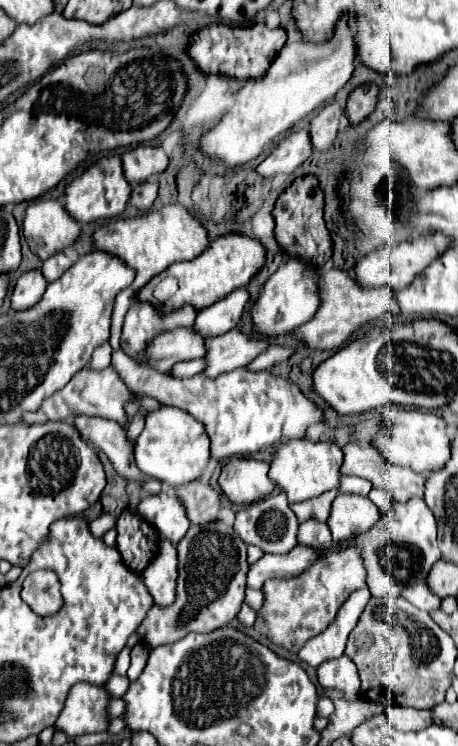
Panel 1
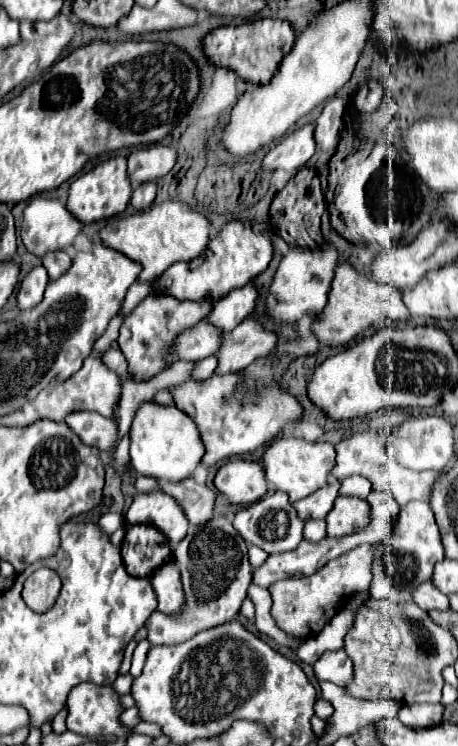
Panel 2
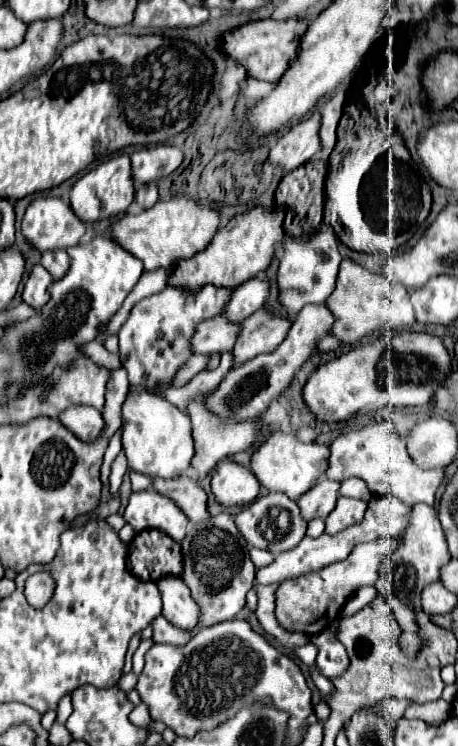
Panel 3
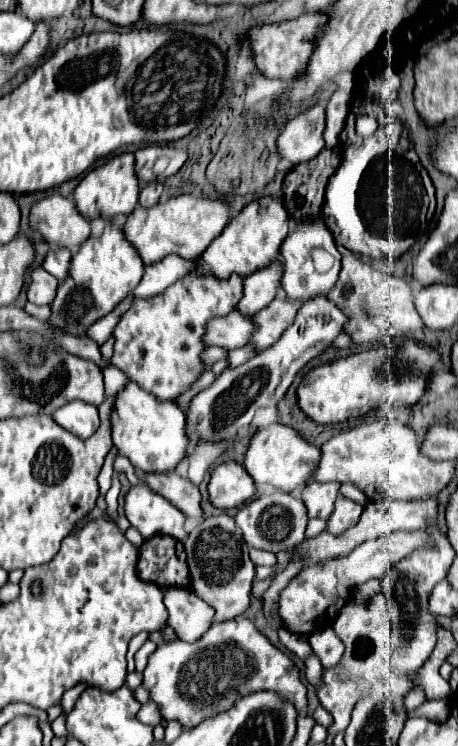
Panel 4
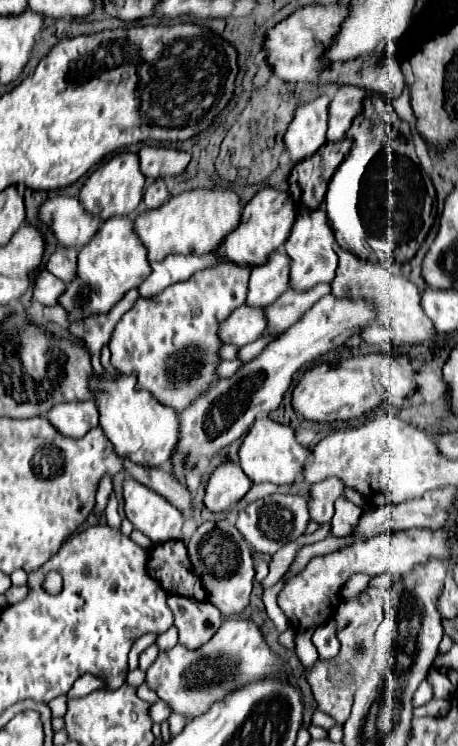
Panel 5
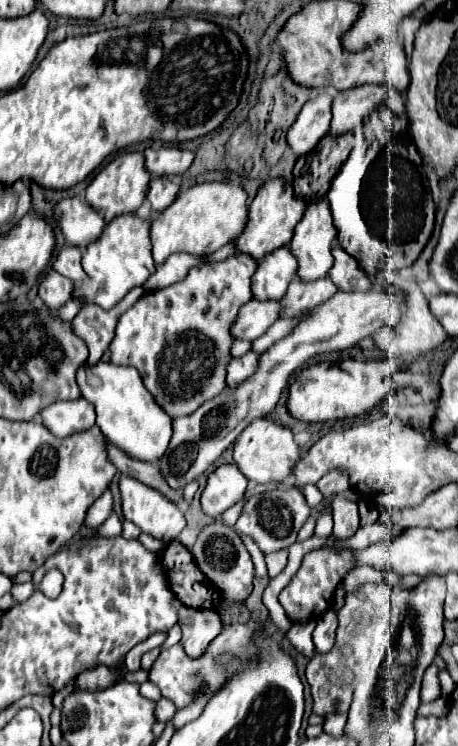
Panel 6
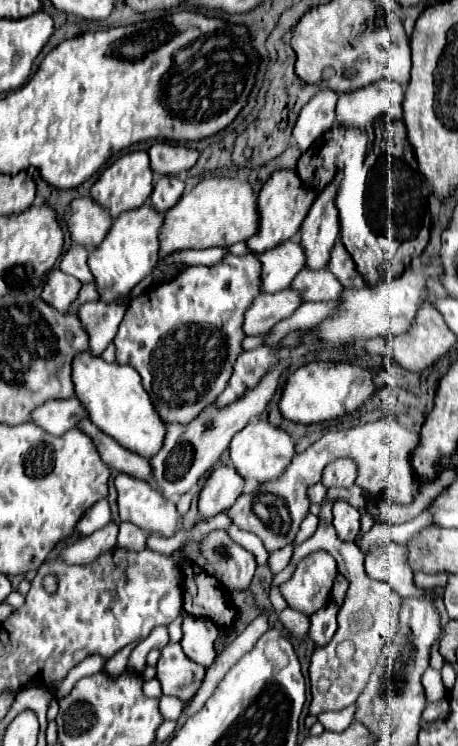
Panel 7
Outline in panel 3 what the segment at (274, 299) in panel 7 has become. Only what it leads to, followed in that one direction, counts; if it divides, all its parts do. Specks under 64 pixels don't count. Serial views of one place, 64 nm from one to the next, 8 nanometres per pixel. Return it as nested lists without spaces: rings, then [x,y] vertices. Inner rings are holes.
[[[222,316],[204,320],[198,324],[190,344],[192,344],[192,354],[222,354],[230,352],[236,334],[240,332],[240,324],[228,324]]]

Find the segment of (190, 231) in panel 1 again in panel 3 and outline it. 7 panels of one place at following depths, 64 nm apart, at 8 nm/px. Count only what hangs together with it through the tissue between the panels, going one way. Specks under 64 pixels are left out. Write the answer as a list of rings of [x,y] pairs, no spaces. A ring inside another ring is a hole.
[[[180,196],[168,202],[156,202],[152,208],[142,210],[140,214],[126,214],[120,220],[114,220],[110,224],[110,236],[126,252],[142,260],[144,272],[150,272],[158,268],[168,268],[178,260],[186,260],[202,252],[216,234],[218,224],[220,220],[216,210],[198,206],[192,198]]]

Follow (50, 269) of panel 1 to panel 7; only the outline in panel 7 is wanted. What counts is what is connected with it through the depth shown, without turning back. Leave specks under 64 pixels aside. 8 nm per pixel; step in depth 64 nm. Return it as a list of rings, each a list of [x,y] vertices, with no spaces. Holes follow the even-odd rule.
[[[72,244],[60,258],[60,270],[66,272],[68,276],[74,276],[78,278],[82,284],[88,284],[88,282],[94,282],[90,270],[88,270],[88,250],[84,246],[78,246],[78,244]]]

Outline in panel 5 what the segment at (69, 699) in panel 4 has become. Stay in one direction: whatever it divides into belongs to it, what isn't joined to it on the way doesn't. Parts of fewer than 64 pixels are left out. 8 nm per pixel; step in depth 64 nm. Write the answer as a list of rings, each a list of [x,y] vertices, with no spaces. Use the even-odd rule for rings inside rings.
[[[80,676],[80,680],[76,680],[76,684],[70,688],[70,692],[66,694],[68,698],[80,698],[80,696],[86,696],[98,688],[104,688],[102,680],[94,678],[94,676]]]

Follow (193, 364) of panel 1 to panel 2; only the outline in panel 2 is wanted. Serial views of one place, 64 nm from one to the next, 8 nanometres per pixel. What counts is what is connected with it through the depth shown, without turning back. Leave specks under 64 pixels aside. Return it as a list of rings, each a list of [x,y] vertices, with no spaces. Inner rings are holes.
[[[210,356],[210,358],[204,358],[200,362],[194,362],[194,368],[192,368],[192,378],[194,380],[200,380],[200,378],[206,378],[208,374],[212,374],[216,368],[216,356]]]

